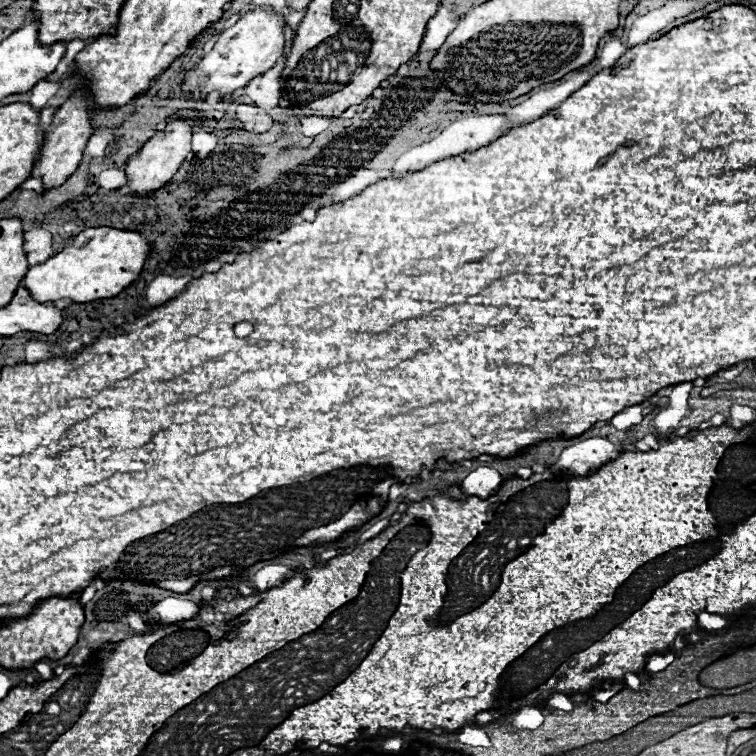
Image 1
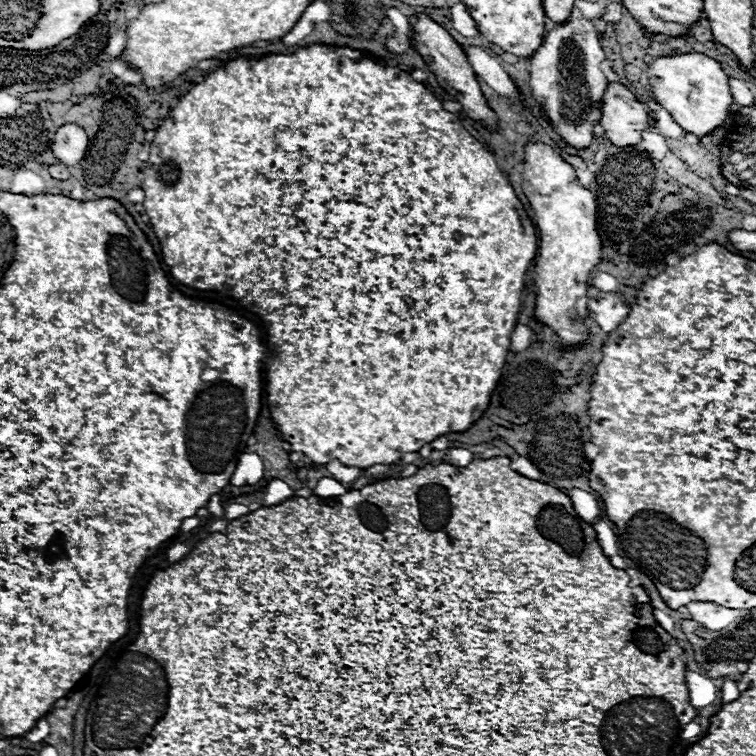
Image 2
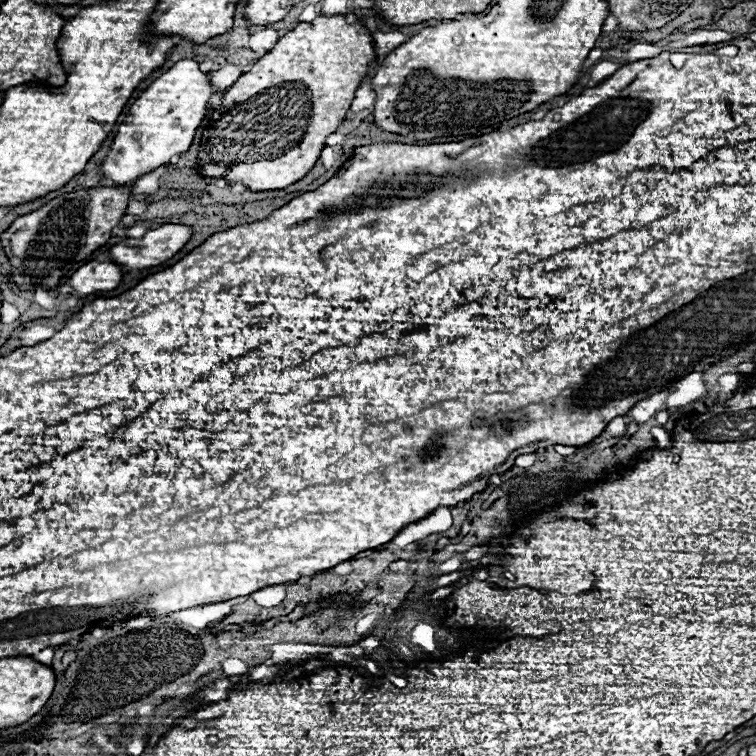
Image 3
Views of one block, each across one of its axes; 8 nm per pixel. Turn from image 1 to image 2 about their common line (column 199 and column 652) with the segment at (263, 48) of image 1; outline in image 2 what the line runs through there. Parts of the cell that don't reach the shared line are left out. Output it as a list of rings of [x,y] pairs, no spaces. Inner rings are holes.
[[[690,52],[658,58],[648,68],[648,82],[652,98],[662,104],[686,132],[698,138],[712,134],[730,116],[734,98],[728,86],[728,74],[722,70],[720,62],[710,56]]]

